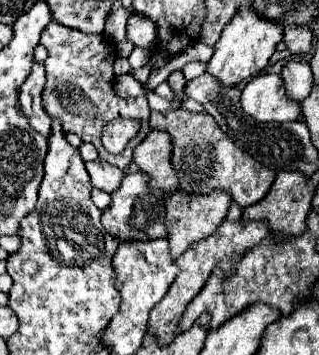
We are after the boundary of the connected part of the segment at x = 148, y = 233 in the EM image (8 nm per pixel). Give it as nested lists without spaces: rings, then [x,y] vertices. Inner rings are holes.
[[[129,173],[125,175],[121,187],[111,193],[111,207],[103,211],[101,223],[103,227],[117,237],[119,241],[123,239],[137,239],[137,241],[147,241],[147,239],[159,239],[167,235],[165,229],[165,193],[159,189],[149,187],[149,177],[145,173]]]

